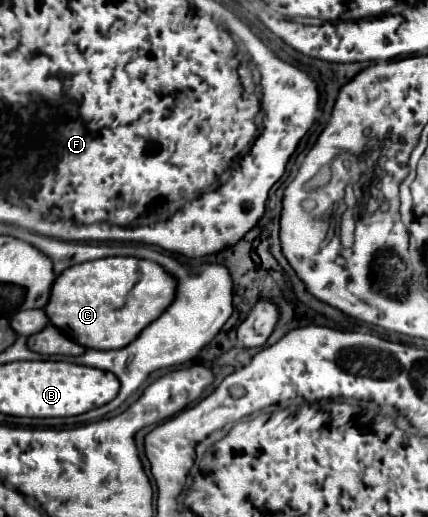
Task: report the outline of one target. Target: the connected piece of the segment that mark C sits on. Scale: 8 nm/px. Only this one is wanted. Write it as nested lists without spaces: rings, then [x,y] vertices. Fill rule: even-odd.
[[[100,258],[76,264],[56,276],[46,316],[64,336],[94,350],[128,346],[174,300],[176,280],[162,266],[140,258]]]

